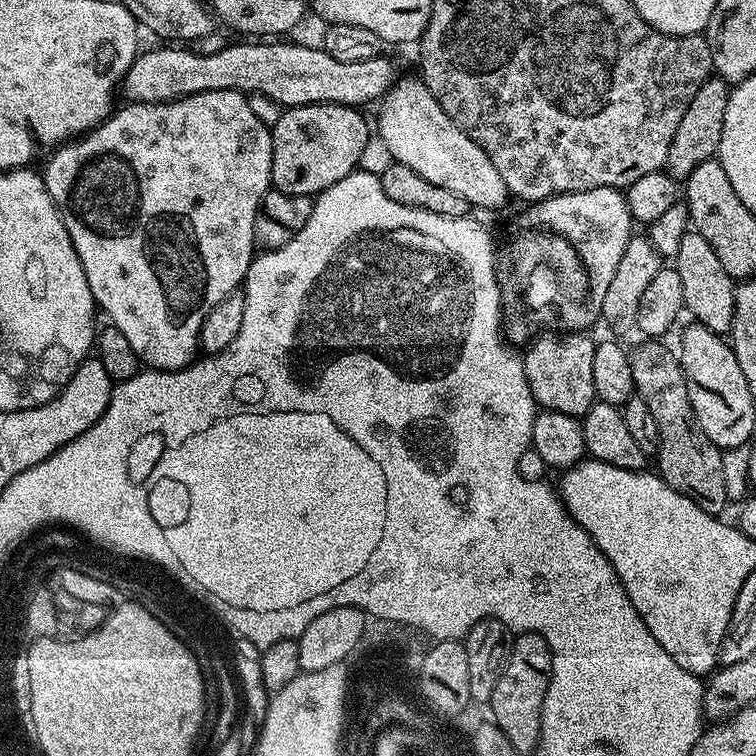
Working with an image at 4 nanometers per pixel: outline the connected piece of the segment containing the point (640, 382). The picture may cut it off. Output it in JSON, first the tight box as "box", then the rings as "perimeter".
{"box":[630,338,730,514],"perimeter":[[[648,338],[640,343],[644,344],[636,349],[633,347],[630,352],[635,395],[650,406],[650,414],[654,414],[654,422],[658,422],[660,449],[654,457],[658,474],[671,488],[678,490],[678,494],[702,506],[702,510],[713,514],[723,513],[723,508],[730,504],[723,477],[724,452],[717,444],[710,442],[702,426],[698,426],[677,353],[673,349],[671,352],[664,342],[656,338]]]}

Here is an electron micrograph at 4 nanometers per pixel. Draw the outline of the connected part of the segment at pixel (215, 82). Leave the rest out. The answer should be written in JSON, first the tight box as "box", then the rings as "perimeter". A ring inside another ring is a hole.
{"box":[122,42,398,108],"perimeter":[[[236,42],[229,43],[227,48],[218,50],[218,54],[198,54],[193,52],[188,46],[156,46],[153,52],[141,51],[135,62],[130,66],[130,70],[124,75],[124,83],[122,85],[122,92],[128,95],[129,101],[138,104],[167,104],[169,100],[179,100],[182,96],[193,96],[199,92],[209,92],[210,90],[234,90],[241,91],[245,94],[259,94],[261,96],[268,96],[275,104],[279,104],[284,108],[297,108],[298,106],[306,106],[307,104],[347,104],[349,106],[364,106],[360,104],[368,104],[379,101],[387,92],[392,89],[393,84],[398,79],[396,73],[396,64],[388,57],[388,54],[381,54],[374,58],[366,58],[366,62],[338,62],[338,58],[330,58],[330,54],[326,54],[323,47],[316,46],[316,48],[307,48],[304,44],[284,44],[288,42],[240,42],[244,44],[236,44]]]}

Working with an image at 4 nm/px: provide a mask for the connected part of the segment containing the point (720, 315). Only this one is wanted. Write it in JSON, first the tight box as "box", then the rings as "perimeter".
{"box":[674,230,736,337],"perimeter":[[[690,230],[682,238],[682,246],[678,246],[678,254],[674,257],[674,267],[677,274],[682,278],[684,287],[684,306],[687,315],[692,315],[691,319],[695,323],[706,326],[714,334],[727,337],[734,326],[734,298],[736,297],[736,284],[732,276],[726,274],[726,269],[722,267],[722,262],[718,262],[718,254],[714,254],[714,246],[702,238],[694,230]]]}

